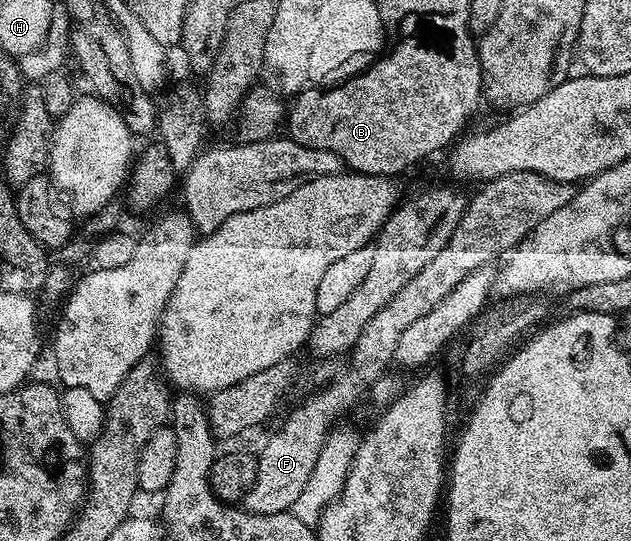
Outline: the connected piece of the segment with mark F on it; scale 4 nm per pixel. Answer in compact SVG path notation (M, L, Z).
M511 171L497 179L489 179L476 196L467 200L462 217L442 253L426 265L390 299L385 307L362 329L362 335L348 353L348 367L328 385L294 408L284 425L272 434L262 451L257 454L258 476L251 491L242 501L251 513L278 513L291 510L302 495L322 445L331 434L333 419L348 410L364 393L385 378L388 362L396 358L398 337L412 322L418 321L438 305L470 273L495 264L495 259L517 247L550 213L562 209L576 195L577 188L570 183L559 183L544 175L529 171Z

